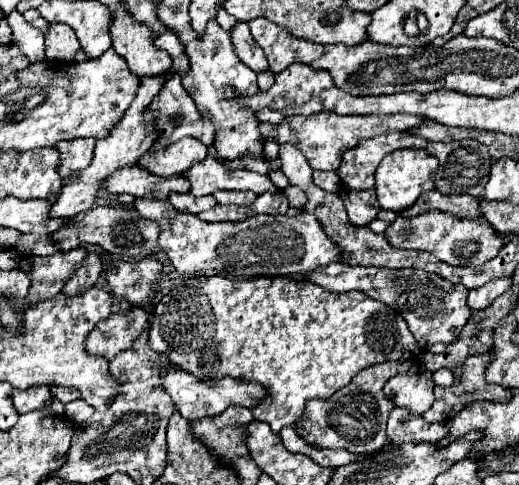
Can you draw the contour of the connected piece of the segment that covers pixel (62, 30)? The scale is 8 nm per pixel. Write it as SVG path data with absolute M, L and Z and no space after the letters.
M51 24L45 34L45 52L49 62L73 62L79 50L77 36L65 24Z

